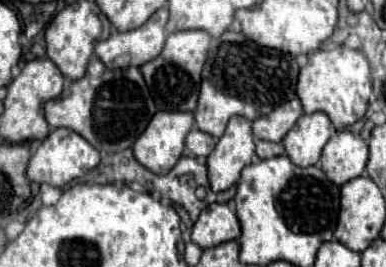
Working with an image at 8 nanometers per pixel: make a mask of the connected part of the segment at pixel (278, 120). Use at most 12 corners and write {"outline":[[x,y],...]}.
{"outline":[[298,99],[286,101],[252,123],[254,137],[282,141],[304,113]]}

